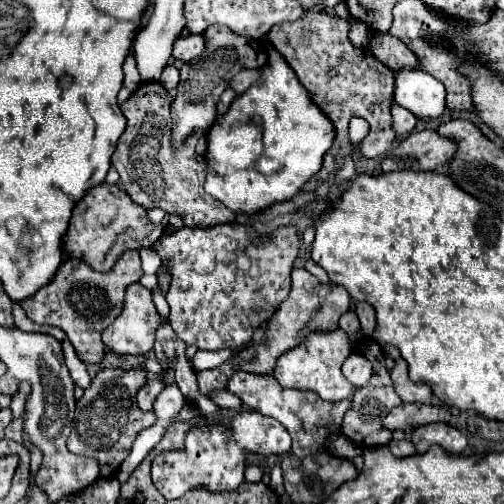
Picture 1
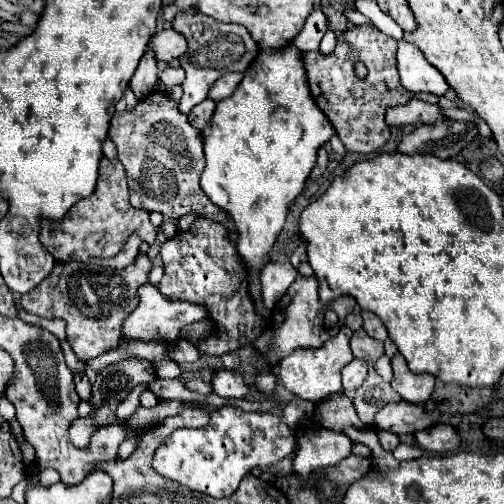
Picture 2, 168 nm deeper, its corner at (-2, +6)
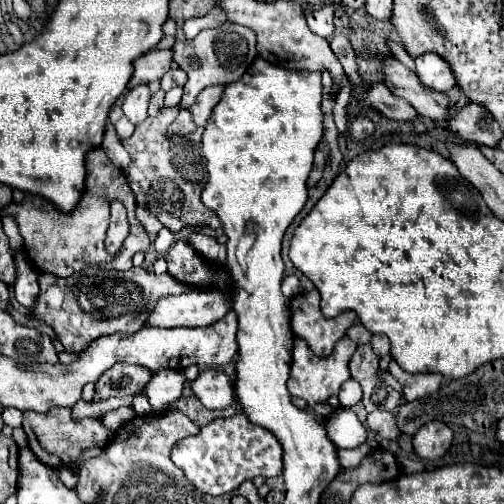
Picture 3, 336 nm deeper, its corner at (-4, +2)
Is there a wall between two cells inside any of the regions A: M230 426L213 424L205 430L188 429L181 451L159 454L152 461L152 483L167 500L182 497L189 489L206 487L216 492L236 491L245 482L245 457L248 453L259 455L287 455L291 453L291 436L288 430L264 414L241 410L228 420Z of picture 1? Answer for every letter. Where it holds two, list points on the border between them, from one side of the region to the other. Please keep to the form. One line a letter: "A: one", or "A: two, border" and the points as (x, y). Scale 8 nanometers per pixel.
A: one

